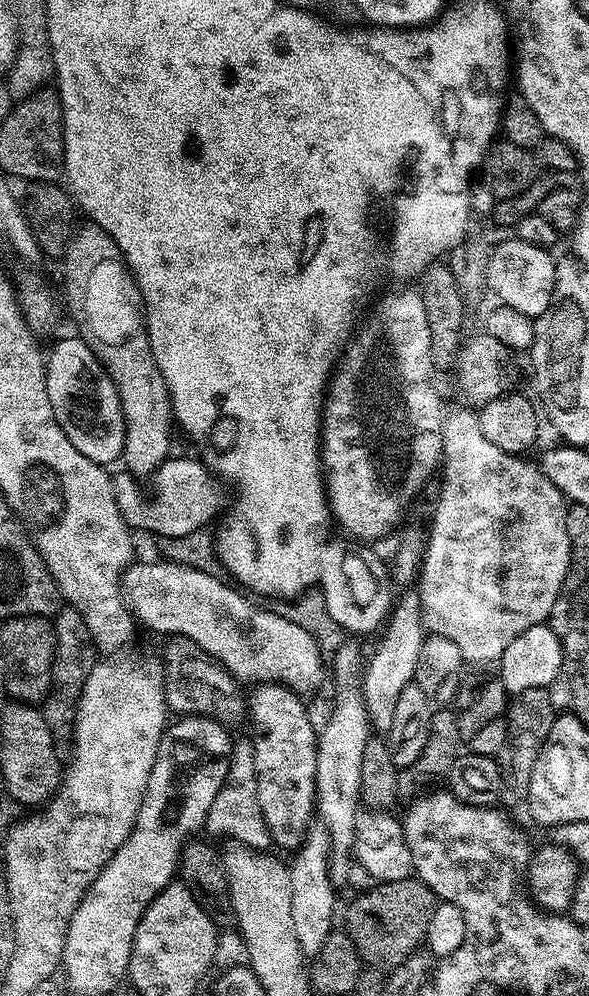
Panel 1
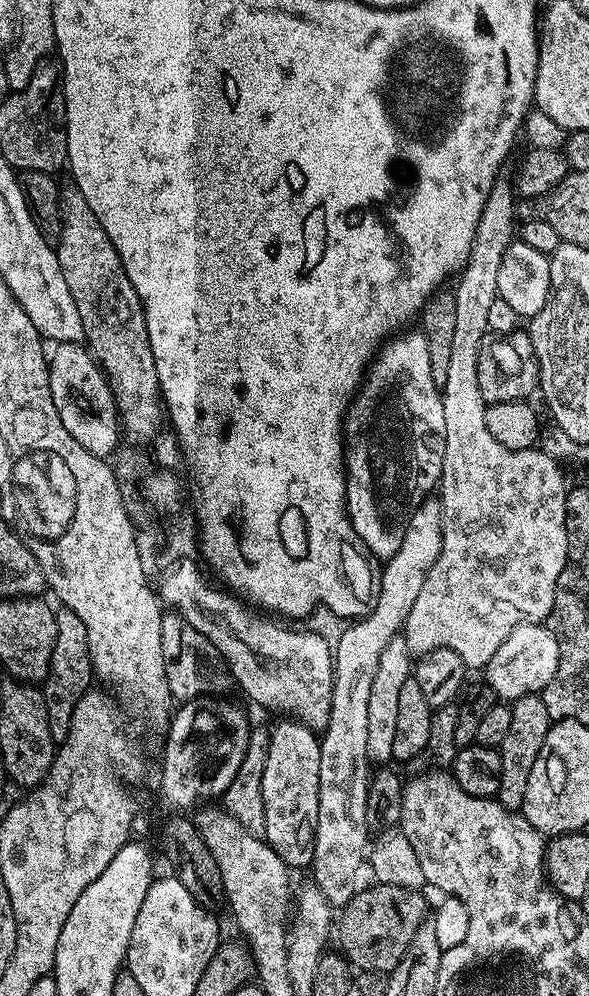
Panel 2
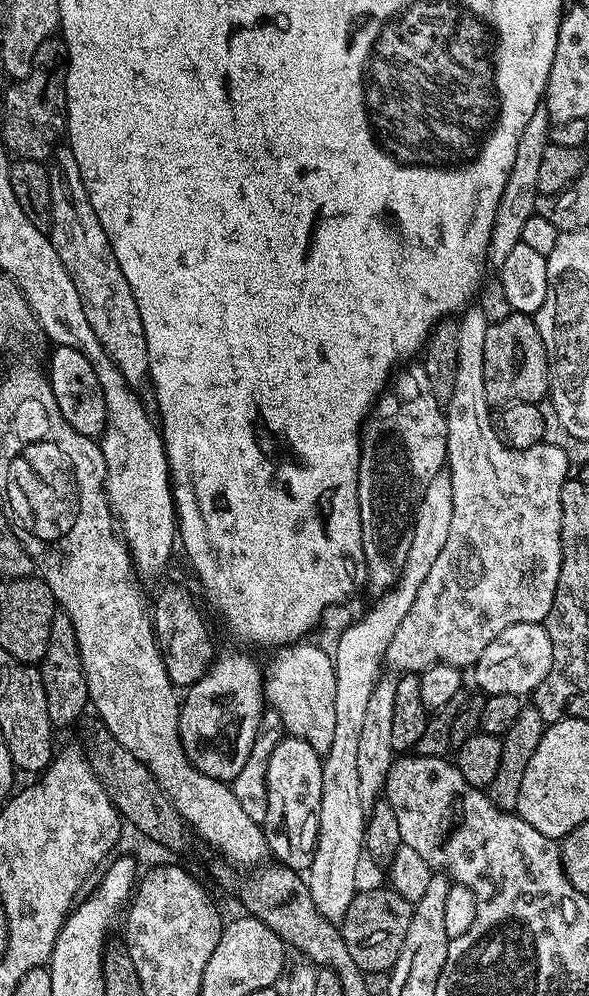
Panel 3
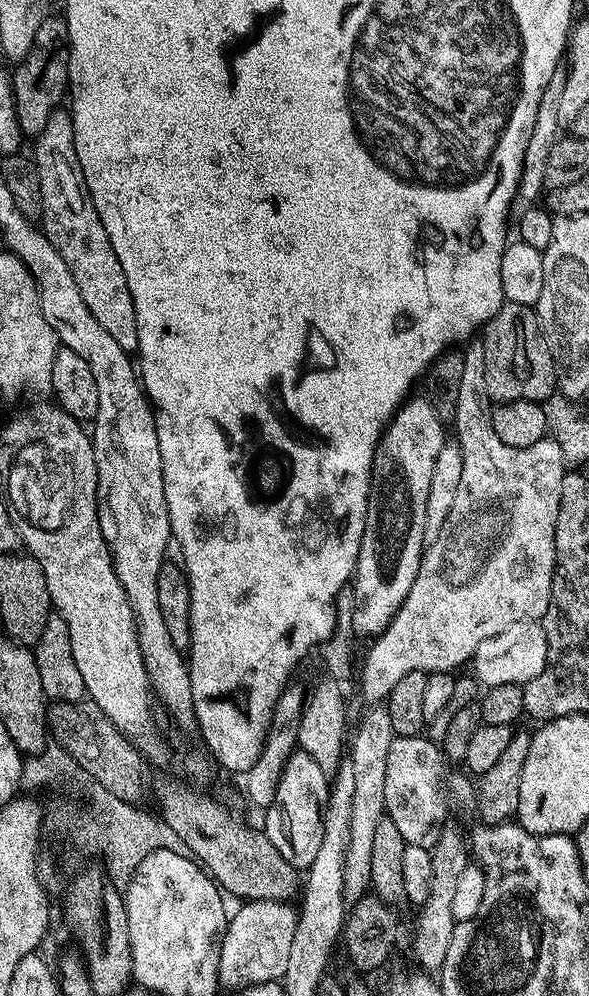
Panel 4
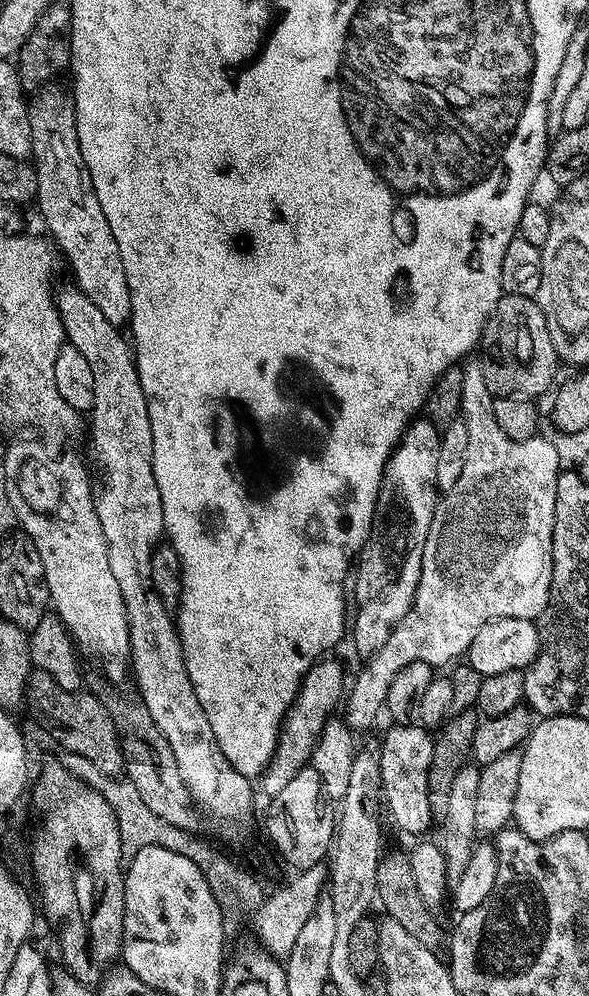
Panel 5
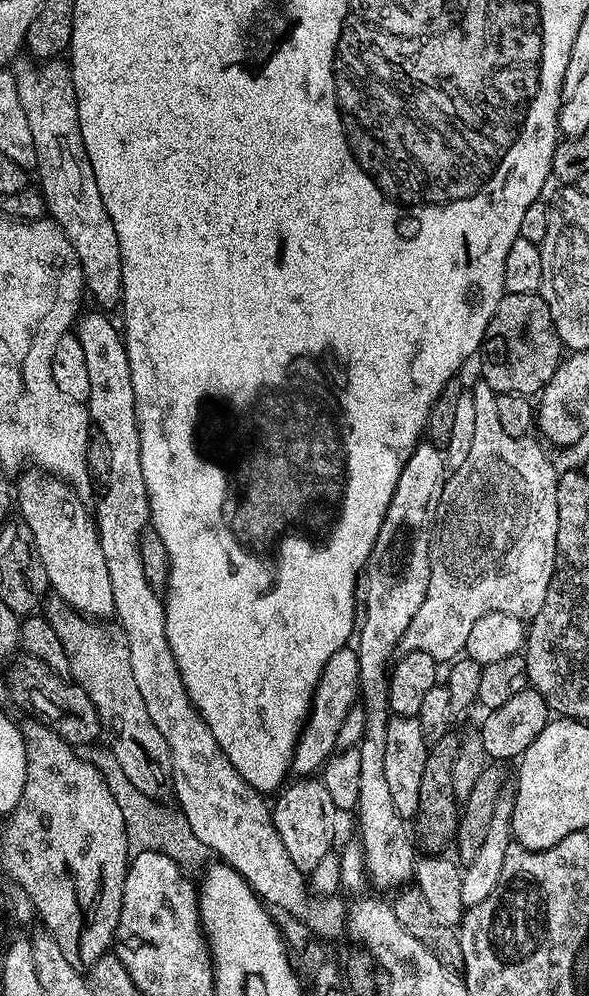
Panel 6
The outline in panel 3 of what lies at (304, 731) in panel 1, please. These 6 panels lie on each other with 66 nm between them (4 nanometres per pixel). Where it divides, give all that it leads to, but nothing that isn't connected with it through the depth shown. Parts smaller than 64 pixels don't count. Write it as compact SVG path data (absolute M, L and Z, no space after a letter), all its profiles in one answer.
M285 735L270 754L270 766L266 770L266 818L262 821L264 836L268 840L269 853L279 863L295 872L307 873L314 862L314 850L318 842L318 818L322 810L323 759L310 746L310 742L297 736Z

